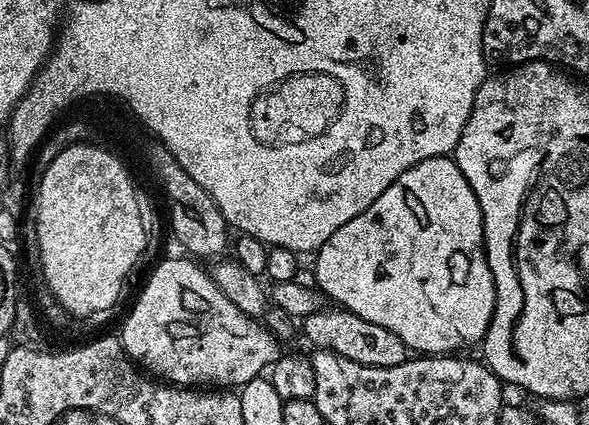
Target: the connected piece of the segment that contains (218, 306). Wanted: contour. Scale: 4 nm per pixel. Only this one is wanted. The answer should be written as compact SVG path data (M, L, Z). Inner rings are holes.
M191 257L160 260L140 290L118 337L124 353L149 375L181 388L239 388L261 377L278 357L276 337L250 315L243 314L214 284L211 273Z

